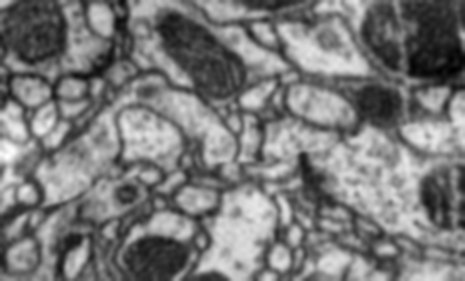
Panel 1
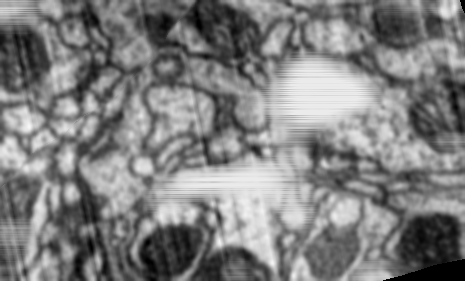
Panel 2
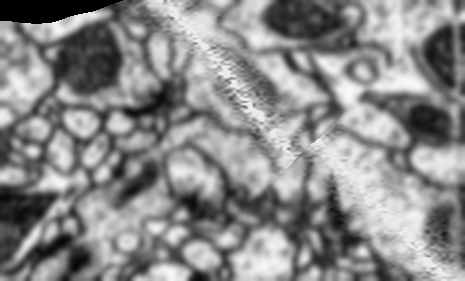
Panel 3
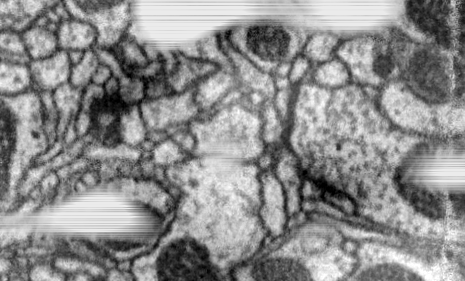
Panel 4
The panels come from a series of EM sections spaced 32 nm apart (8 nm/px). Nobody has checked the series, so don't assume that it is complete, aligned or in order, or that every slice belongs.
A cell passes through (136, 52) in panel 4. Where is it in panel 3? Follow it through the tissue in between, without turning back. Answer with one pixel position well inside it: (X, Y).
(118, 122)

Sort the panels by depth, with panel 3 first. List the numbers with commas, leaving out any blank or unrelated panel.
3, 1, 2, 4

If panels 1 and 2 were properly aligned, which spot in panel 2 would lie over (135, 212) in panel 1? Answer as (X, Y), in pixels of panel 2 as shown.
(143, 206)

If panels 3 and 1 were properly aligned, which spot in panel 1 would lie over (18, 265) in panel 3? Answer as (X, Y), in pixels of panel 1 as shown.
(19, 225)

